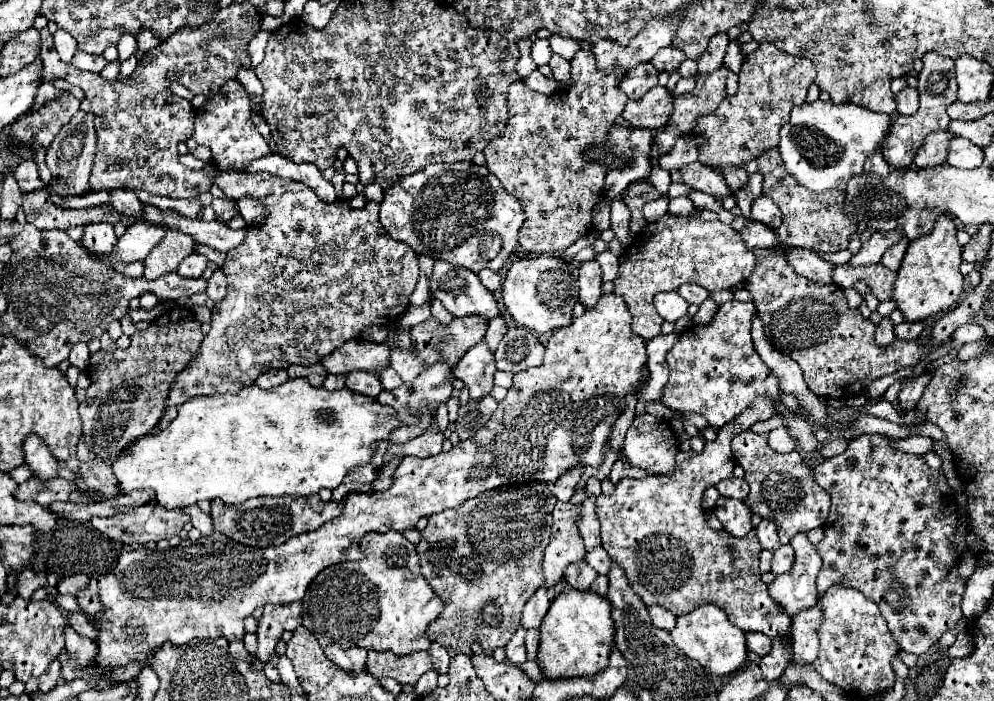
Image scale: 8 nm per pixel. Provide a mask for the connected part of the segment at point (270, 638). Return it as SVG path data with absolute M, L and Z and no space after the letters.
M266 604L264 616L260 618L258 626L258 654L260 662L268 662L274 654L274 648L286 630L296 630L302 624L302 604Z

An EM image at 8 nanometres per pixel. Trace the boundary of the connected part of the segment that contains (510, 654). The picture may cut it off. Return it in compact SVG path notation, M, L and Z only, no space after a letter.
M518 628L516 634L512 636L512 640L510 640L508 646L506 646L506 658L508 658L512 664L516 664L516 666L520 666L520 664L526 662L524 636L526 636L526 628Z

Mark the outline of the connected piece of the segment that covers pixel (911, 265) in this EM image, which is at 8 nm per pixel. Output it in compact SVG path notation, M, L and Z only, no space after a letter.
M942 214L928 236L910 242L902 266L896 274L892 300L898 304L906 322L920 322L942 310L948 310L962 296L964 276L960 274L962 246L956 240L956 226L950 216Z

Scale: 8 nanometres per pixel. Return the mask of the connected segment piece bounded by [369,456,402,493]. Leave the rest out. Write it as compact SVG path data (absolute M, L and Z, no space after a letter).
M398 456L398 458L394 458L394 460L390 460L384 468L378 470L378 478L374 481L374 486L369 493L385 490L392 485L392 474L394 470L396 470L400 460L402 460L402 458Z

